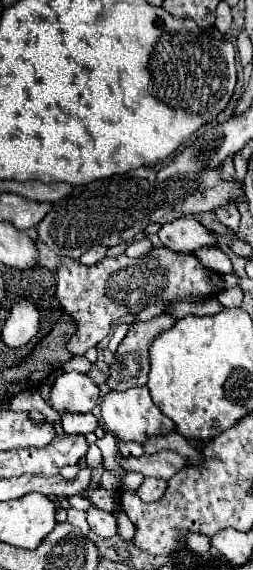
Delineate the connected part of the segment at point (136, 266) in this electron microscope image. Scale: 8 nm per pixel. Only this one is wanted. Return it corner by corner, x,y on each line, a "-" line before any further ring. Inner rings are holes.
152,248
148,254
142,254
138,258
128,258
126,254
120,254
116,258
104,258
102,262
94,266
84,266
70,258
60,258
58,266
58,282
56,282
56,296
62,304
62,308
76,320
78,328
76,334
68,342
68,350
72,354
84,354
88,348
96,346
110,330
112,322
120,316
136,314
148,306
154,304
168,304
168,302
198,302
208,296
214,296
218,290
222,290
222,276
198,262
194,254
178,254
170,248

